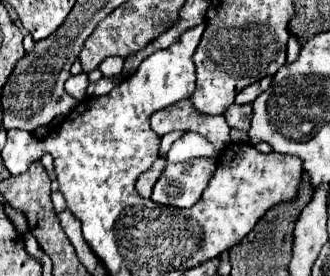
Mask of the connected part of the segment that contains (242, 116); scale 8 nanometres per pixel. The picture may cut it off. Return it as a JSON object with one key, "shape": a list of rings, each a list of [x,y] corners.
{"shape":[[[230,105],[230,109],[226,109],[224,117],[232,129],[248,131],[250,117],[252,117],[252,105]]]}

